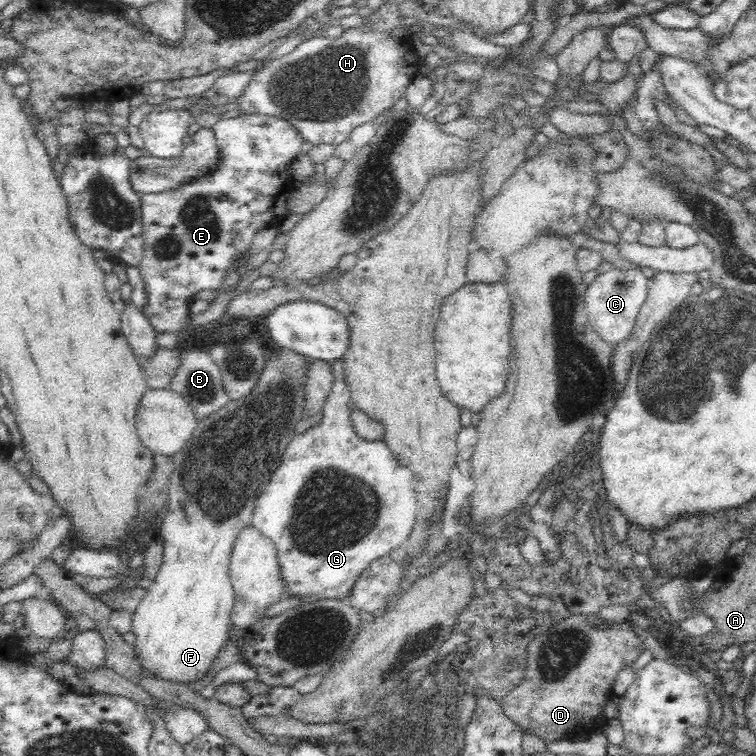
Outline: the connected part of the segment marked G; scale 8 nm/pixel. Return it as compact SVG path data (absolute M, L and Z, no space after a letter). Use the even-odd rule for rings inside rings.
M342 359L332 360L330 367L334 373L334 382L331 386L331 393L325 400L322 411L322 419L315 426L306 429L303 433L294 434L294 438L288 443L286 450L283 452L282 460L272 473L264 492L258 496L255 502L255 510L252 513L252 526L261 534L268 538L275 546L278 554L278 565L282 583L284 583L284 598L292 597L294 599L322 600L336 599L346 601L346 598L352 593L353 585L358 581L365 568L374 563L382 556L390 555L395 549L401 547L412 534L412 528L416 522L417 502L415 497L414 484L415 480L412 471L407 466L402 466L395 459L393 452L383 443L382 440L368 441L360 438L352 426L351 411L351 394L343 375Z

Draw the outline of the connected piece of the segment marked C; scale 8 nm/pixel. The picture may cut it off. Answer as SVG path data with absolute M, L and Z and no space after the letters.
M610 267L600 273L594 282L587 286L585 294L585 310L590 320L590 326L612 348L620 341L626 340L634 323L636 323L640 307L647 297L647 278L638 267L620 269Z

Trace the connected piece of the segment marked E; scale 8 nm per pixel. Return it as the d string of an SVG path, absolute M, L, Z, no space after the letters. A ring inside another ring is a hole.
M244 114L237 118L228 118L228 120L218 119L212 123L212 129L214 131L214 140L217 140L218 151L220 151L220 162L214 171L211 171L206 177L184 184L182 187L164 190L164 192L154 192L154 195L140 196L144 244L142 260L137 267L144 281L147 296L147 303L142 307L142 313L154 327L154 330L160 334L180 334L182 330L186 330L190 326L191 311L189 302L196 297L197 292L200 292L200 290L220 288L226 271L232 269L232 264L234 264L238 255L248 250L254 235L265 226L276 226L288 214L286 201L290 191L296 187L294 178L291 175L291 165L300 154L301 146L305 140L299 136L293 126L288 124L287 120L278 119L274 116Z

